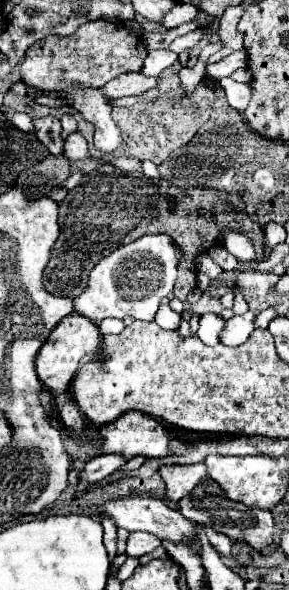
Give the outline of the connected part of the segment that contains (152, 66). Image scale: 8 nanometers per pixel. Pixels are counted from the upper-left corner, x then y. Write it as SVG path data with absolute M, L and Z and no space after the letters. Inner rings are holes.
M152 50L146 56L142 72L150 74L150 76L158 76L164 68L172 66L176 60L178 60L178 54L172 50Z

